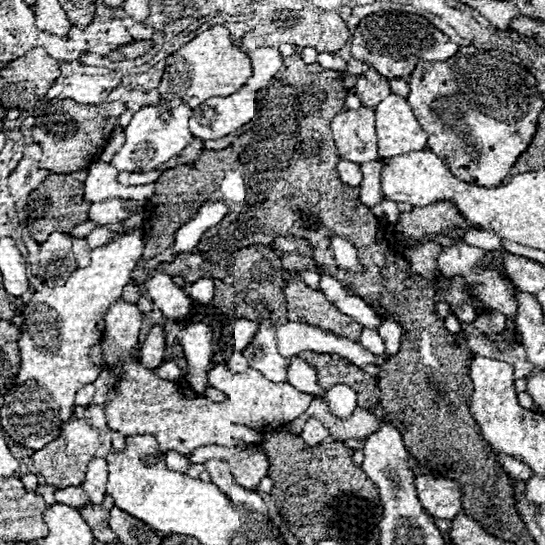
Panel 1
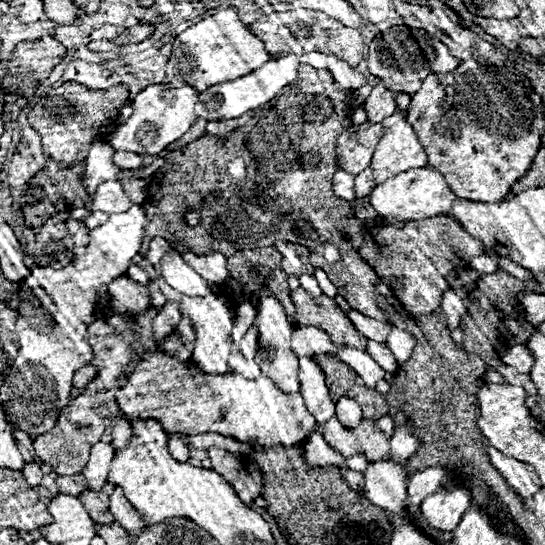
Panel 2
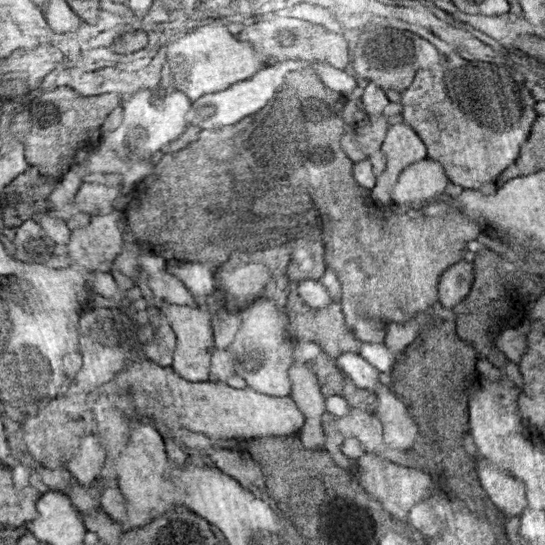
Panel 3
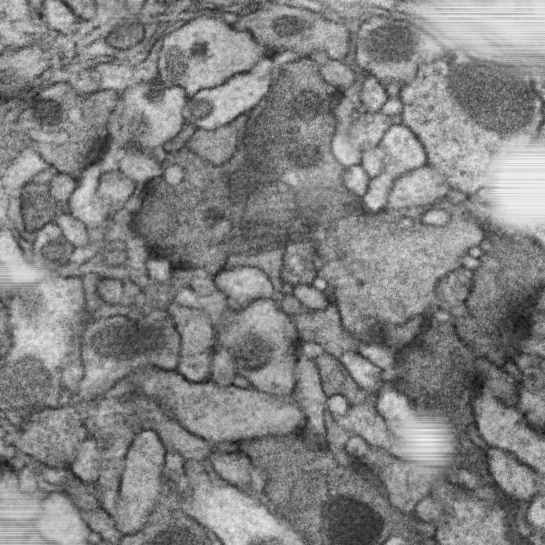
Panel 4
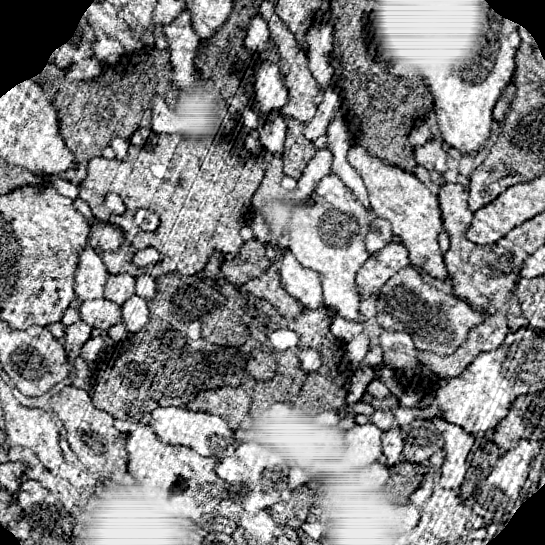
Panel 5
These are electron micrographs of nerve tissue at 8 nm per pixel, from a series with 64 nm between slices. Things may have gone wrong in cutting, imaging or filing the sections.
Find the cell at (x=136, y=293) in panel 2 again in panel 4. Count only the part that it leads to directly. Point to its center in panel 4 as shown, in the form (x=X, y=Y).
(x=112, y=290)

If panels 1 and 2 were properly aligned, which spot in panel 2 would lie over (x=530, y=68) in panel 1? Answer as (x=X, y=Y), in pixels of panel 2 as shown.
(x=533, y=85)

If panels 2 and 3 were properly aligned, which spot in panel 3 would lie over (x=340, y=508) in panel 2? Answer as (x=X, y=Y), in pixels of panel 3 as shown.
(x=334, y=489)

